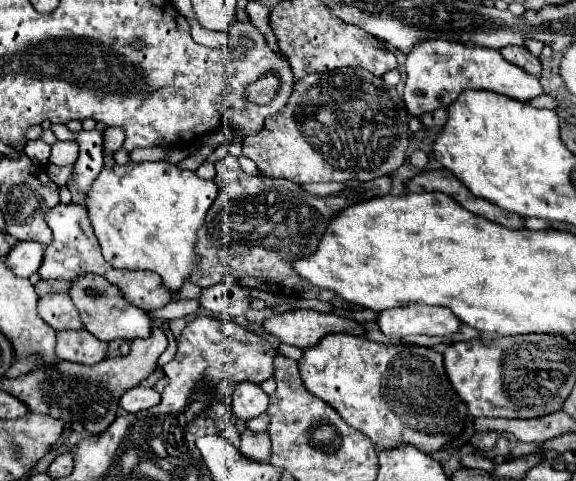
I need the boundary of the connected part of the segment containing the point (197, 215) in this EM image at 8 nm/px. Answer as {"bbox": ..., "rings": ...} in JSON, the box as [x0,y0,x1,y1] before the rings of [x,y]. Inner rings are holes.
{"bbox":[87,161,217,293],"rings":[[[157,161],[157,163],[127,163],[115,165],[113,169],[103,169],[99,179],[91,185],[91,195],[87,195],[87,211],[93,223],[95,235],[103,249],[103,257],[117,269],[131,271],[153,271],[161,275],[163,287],[171,293],[181,291],[181,287],[191,279],[193,273],[199,273],[201,257],[197,255],[197,231],[203,227],[205,215],[213,201],[217,199],[215,181],[197,177],[193,171],[181,171],[175,165]]]}

